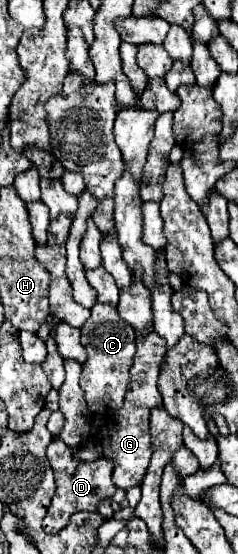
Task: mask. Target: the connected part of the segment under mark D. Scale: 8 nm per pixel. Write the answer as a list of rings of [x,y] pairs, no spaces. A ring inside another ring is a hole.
[[[54,438],[48,446],[48,460],[56,478],[56,494],[42,524],[46,534],[58,534],[62,528],[66,528],[74,512],[98,510],[98,502],[104,498],[111,498],[111,503],[120,503],[125,499],[126,491],[116,490],[116,486],[112,486],[112,462],[106,458],[98,458],[94,462],[74,462],[72,450],[60,442],[60,438]]]

